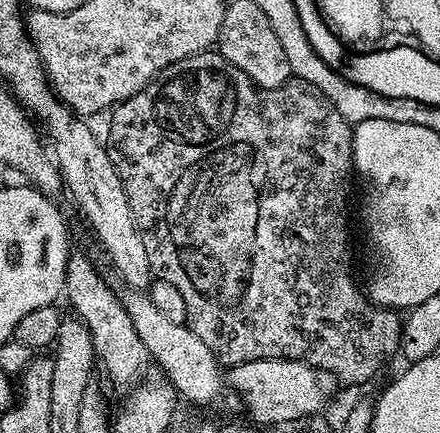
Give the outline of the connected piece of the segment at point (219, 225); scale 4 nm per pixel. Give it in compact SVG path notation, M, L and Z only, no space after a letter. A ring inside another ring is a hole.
M206 51L191 55L179 63L171 63L171 67L163 70L161 75L155 78L150 85L143 87L143 91L139 91L131 99L127 99L116 106L112 110L111 116L113 118L109 121L109 141L107 137L109 157L113 161L113 166L117 169L117 174L121 177L133 217L137 220L137 228L141 230L143 247L147 247L147 259L149 260L152 276L158 281L171 283L171 287L176 287L179 290L179 295L183 295L183 304L187 307L187 324L189 329L195 331L195 335L199 335L199 339L203 339L203 343L207 343L207 347L211 347L211 351L217 356L217 360L222 366L232 367L234 365L242 365L248 361L258 361L259 359L305 361L313 366L313 368L320 369L326 374L334 373L345 385L361 385L364 381L371 380L384 367L385 360L393 352L398 352L401 349L402 318L392 309L385 309L381 305L374 305L363 292L362 286L360 289L357 286L356 279L353 278L353 253L349 250L349 188L352 187L353 181L355 182L353 126L343 119L343 115L339 115L339 111L335 111L331 99L327 99L327 95L323 95L323 91L319 91L319 87L311 87L311 83L291 79L285 85L280 85L274 89L260 89L246 73L239 71L239 67L227 63L227 59L223 59L220 53Z

